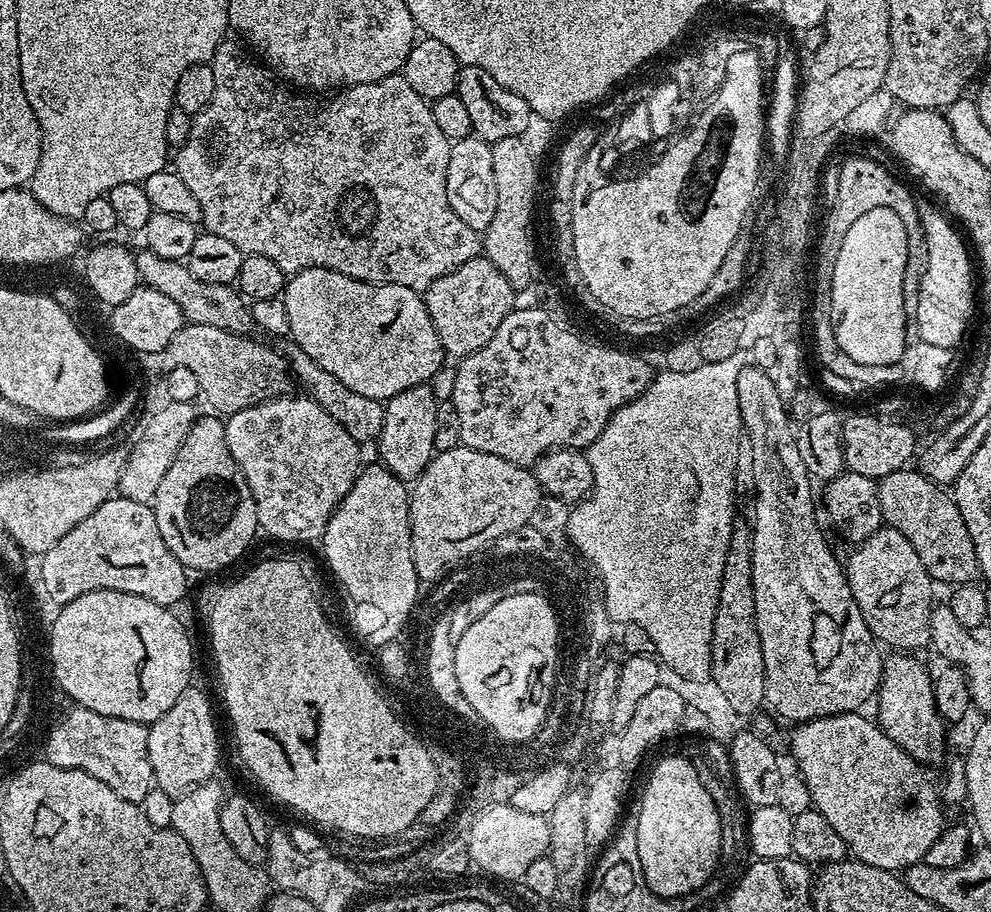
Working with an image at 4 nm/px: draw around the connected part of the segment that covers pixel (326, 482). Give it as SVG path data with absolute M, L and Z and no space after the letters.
M281 398L266 401L264 404L254 405L229 415L224 425L224 440L228 443L228 449L234 458L234 462L240 467L241 474L244 475L244 481L247 482L254 494L256 513L263 535L265 532L266 535L273 536L276 540L285 540L288 544L304 544L307 540L319 541L323 537L326 522L332 517L334 510L342 502L342 498L346 498L346 494L352 489L352 484L362 471L362 463L360 464L362 448L354 438L350 438L350 434L346 434L344 427L333 416L326 414L326 410L322 410L322 406L316 403L315 400L311 398L303 398L304 400L292 399Z

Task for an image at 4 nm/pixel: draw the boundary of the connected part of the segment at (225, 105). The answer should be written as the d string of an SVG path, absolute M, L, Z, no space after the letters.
M228 38L218 46L210 61L216 87L214 98L191 117L188 140L174 152L174 171L201 203L203 231L218 234L218 238L227 238L234 242L234 246L238 246L238 250L245 256L262 254L262 258L271 258L276 265L282 266L285 274L301 272L307 268L325 268L367 284L406 286L421 294L431 284L438 282L438 278L458 270L458 266L481 255L481 233L470 230L470 226L466 226L466 222L462 222L462 218L454 214L450 207L450 198L446 198L446 166L450 166L453 141L448 140L446 134L442 134L442 129L434 123L431 103L421 98L418 90L414 90L414 86L406 82L403 74L387 76L373 84L345 87L333 95L336 97L332 101L324 100L313 106L312 113L308 113L279 88L281 85L263 67L260 69L251 60L253 57L243 47L240 48L235 48Z

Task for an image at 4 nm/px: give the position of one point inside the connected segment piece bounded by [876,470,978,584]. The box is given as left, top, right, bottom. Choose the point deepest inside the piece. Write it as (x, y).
(912, 503)

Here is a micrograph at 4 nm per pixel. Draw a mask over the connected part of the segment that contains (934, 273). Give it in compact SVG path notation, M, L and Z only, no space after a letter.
M920 202L916 206L924 231L923 271L915 314L916 334L931 345L951 344L956 348L972 316L974 260L961 229L935 203L932 204Z

